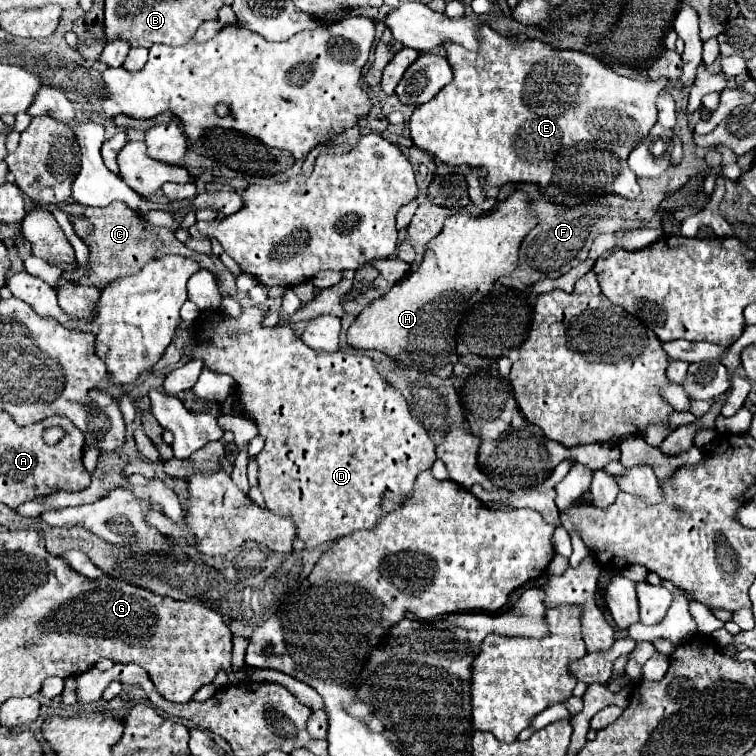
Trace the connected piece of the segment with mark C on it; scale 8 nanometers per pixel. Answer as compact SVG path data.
M115 201L101 209L89 209L89 211L83 211L81 217L85 217L93 225L91 233L83 237L83 243L89 247L89 265L85 268L79 267L75 271L64 271L54 287L56 290L63 281L68 280L91 283L97 289L103 289L107 283L111 283L117 277L137 273L137 269L141 269L147 261L155 257L159 249L165 247L165 243L153 231L143 227L145 219L125 203Z

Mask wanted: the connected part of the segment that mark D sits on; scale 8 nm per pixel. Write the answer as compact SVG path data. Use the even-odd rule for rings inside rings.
M257 307L243 309L239 319L229 319L221 311L213 311L211 323L199 317L195 333L201 343L193 357L201 359L211 371L235 379L243 411L251 415L259 427L259 435L265 437L265 447L257 455L257 463L259 487L267 507L275 515L293 517L297 535L305 547L317 547L353 531L377 527L377 521L385 513L401 507L411 497L417 475L437 459L433 441L409 413L403 395L377 373L367 355L315 351L289 325L261 327L261 319L263 313ZM227 327L241 327L243 335L227 337Z

